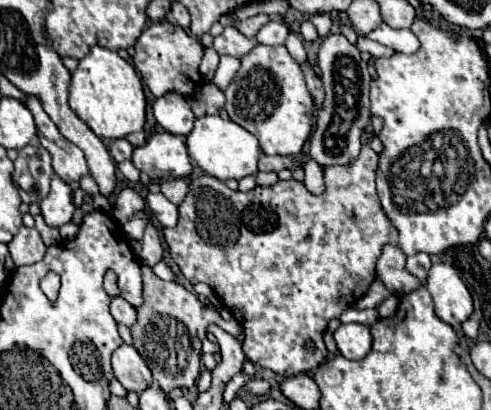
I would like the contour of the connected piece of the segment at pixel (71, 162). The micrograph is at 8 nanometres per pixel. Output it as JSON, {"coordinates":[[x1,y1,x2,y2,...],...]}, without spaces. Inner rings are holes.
{"coordinates":[[27,96,27,108,35,118,39,142,53,156,53,170,57,172,57,176,61,176,67,184,77,182,81,176,85,176,87,174,85,154,59,132,55,122,41,108,41,102,35,96]]}

